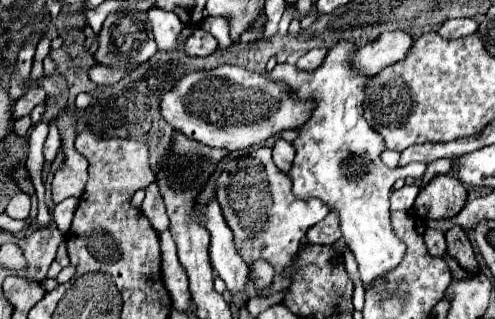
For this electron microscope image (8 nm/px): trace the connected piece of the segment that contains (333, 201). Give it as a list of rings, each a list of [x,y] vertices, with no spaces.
[[[340,40],[328,50],[324,62],[312,72],[298,70],[295,65],[283,63],[277,64],[272,72],[266,72],[264,76],[272,82],[276,82],[276,80],[284,82],[290,88],[290,92],[296,94],[300,100],[314,102],[312,116],[308,118],[308,122],[304,122],[300,126],[298,138],[292,142],[296,148],[296,158],[294,158],[294,164],[288,172],[292,178],[292,192],[296,194],[296,198],[302,198],[302,200],[304,198],[320,198],[330,208],[330,212],[338,214],[342,238],[358,260],[360,278],[362,278],[364,286],[370,286],[372,280],[384,276],[388,270],[392,270],[394,266],[400,264],[400,260],[404,258],[406,246],[396,238],[396,234],[392,232],[392,226],[390,226],[390,190],[398,178],[380,160],[380,154],[386,150],[384,138],[380,138],[380,134],[376,134],[376,130],[372,130],[372,126],[364,118],[362,104],[366,100],[368,76],[360,74],[360,70],[356,70],[356,66],[352,64],[352,56],[356,54],[356,50],[358,50],[358,46],[354,42]]]

